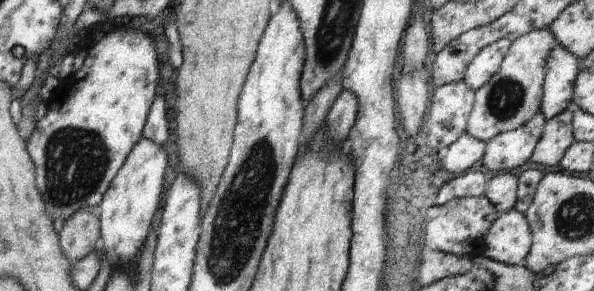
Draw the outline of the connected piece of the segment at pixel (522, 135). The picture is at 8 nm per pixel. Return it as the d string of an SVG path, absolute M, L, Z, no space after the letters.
M538 111L526 125L492 137L486 142L481 163L496 173L518 169L532 157L546 122L542 112Z

